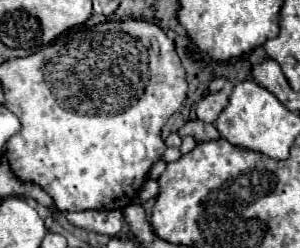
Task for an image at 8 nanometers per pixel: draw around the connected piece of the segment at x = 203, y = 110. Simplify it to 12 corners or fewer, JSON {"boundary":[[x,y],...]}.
{"boundary":[[225,90],[197,104],[197,118],[213,122],[229,102]]}

